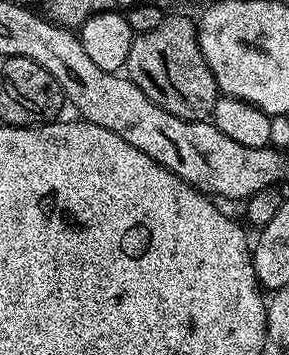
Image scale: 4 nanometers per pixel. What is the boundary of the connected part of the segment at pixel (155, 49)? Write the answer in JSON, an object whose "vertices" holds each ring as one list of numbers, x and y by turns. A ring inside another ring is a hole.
{"vertices":[[168,16,161,27,132,36,125,73,157,107,186,121,208,120,221,96,213,71,201,55,196,22,187,17]]}

